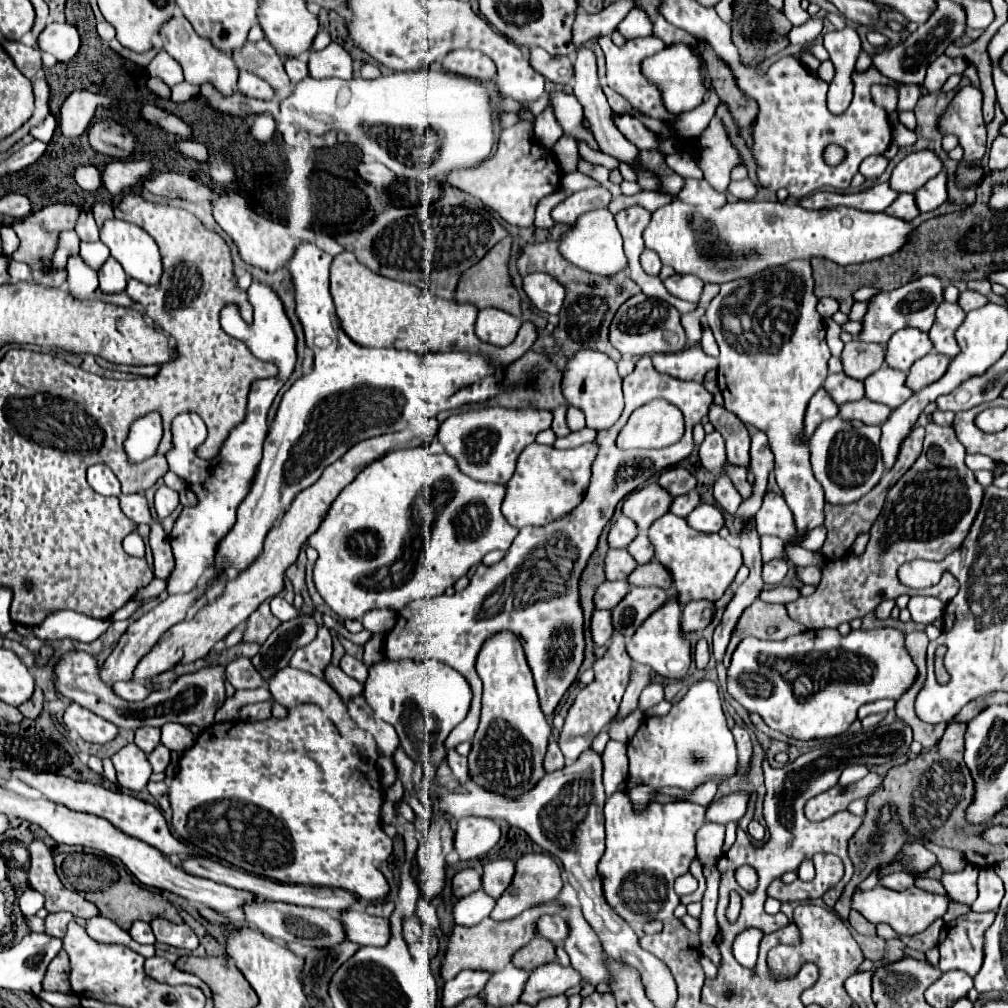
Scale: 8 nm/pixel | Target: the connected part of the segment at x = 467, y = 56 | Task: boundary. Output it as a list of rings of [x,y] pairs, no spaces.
[[[453,50],[443,58],[443,68],[477,80],[491,80],[495,76],[495,62],[479,50]]]

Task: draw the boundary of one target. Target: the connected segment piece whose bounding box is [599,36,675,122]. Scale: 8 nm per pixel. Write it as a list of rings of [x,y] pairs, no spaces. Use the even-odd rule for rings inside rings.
[[[601,36],[599,44],[605,52],[607,58],[607,84],[609,88],[613,88],[615,92],[619,92],[623,98],[627,98],[635,108],[639,108],[643,114],[647,114],[649,118],[661,120],[661,122],[671,122],[675,118],[675,114],[671,114],[665,106],[663,106],[663,98],[661,98],[661,90],[655,86],[655,82],[647,80],[647,76],[643,76],[641,72],[641,62],[647,56],[657,54],[659,50],[663,50],[666,45],[661,38],[649,36],[649,38],[635,38],[635,40],[627,40],[623,46],[615,46],[611,42],[611,36]]]

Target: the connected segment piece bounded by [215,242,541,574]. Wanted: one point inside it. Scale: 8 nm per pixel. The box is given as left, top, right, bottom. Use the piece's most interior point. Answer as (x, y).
(354, 393)

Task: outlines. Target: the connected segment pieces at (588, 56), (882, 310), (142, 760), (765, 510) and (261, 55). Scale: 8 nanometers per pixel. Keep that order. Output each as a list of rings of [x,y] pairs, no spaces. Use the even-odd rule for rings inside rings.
[[[579,46],[577,48],[577,60],[575,60],[575,84],[573,84],[573,94],[577,96],[577,100],[581,102],[583,110],[585,110],[585,118],[589,120],[591,124],[591,130],[593,130],[593,136],[595,140],[599,142],[601,146],[601,152],[609,154],[609,156],[615,156],[617,160],[621,162],[627,162],[627,164],[637,164],[639,168],[639,184],[645,188],[645,190],[657,190],[657,184],[659,184],[659,178],[649,172],[647,168],[643,168],[639,162],[637,162],[637,148],[627,142],[627,138],[623,138],[623,134],[615,128],[613,124],[613,110],[611,106],[607,104],[607,98],[601,90],[601,84],[599,84],[599,78],[597,78],[597,62],[595,62],[595,54],[591,48],[585,48],[585,46]]]
[[[923,276],[917,278],[897,290],[891,292],[879,292],[875,298],[869,300],[869,310],[865,314],[863,320],[863,332],[859,334],[861,342],[879,342],[879,344],[887,344],[889,338],[907,326],[919,328],[923,332],[929,332],[933,322],[935,322],[935,310],[939,308],[939,304],[943,302],[943,282],[935,276]]]
[[[135,744],[123,746],[123,750],[111,756],[111,762],[115,766],[119,786],[133,792],[139,792],[147,786],[151,776],[151,764]]]
[[[767,492],[763,506],[755,514],[757,522],[757,532],[761,536],[779,536],[783,540],[789,540],[795,536],[795,524],[793,524],[793,514],[789,506],[783,502],[779,494]]]
[[[247,40],[239,50],[235,50],[233,60],[237,68],[267,80],[277,90],[279,98],[287,98],[287,94],[291,94],[291,82],[283,70],[283,60],[267,40]]]

